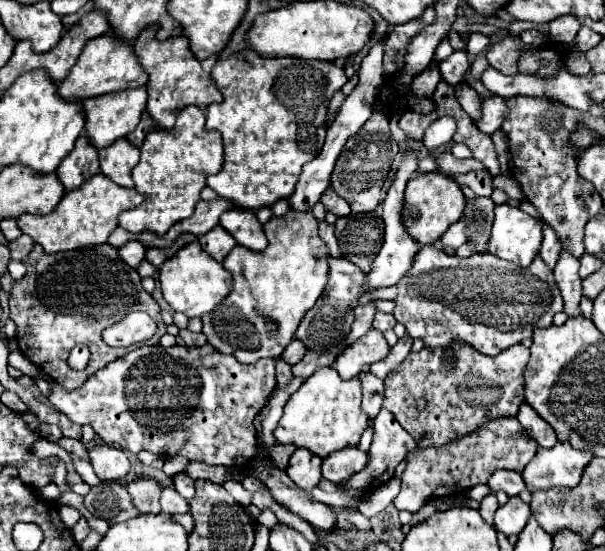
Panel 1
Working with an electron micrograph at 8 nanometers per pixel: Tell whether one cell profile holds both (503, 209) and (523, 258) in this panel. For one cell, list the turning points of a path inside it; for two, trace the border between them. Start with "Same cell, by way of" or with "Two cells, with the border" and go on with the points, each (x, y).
Same cell, by way of (506, 237), (523, 255)

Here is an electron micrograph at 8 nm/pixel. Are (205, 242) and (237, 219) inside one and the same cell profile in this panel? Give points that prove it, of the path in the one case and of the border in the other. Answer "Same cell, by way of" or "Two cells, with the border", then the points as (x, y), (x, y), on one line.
Two cells, with the border (219, 225), (222, 228), (224, 228), (226, 232), (229, 232), (229, 235), (232, 235), (236, 239), (237, 245)

